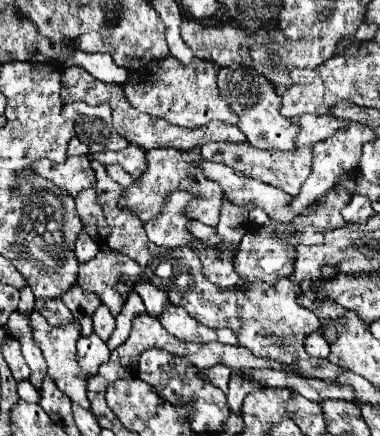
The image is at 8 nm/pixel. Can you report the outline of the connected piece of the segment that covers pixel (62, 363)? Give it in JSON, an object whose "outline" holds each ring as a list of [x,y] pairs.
{"outline":[[[36,310],[32,314],[32,318],[34,318],[34,322],[32,322],[34,326],[32,328],[36,330],[36,338],[34,340],[42,348],[42,354],[46,358],[46,362],[48,362],[48,376],[54,378],[54,382],[58,384],[58,388],[62,392],[66,392],[66,396],[72,402],[80,404],[82,408],[90,408],[90,400],[86,396],[86,380],[82,380],[82,374],[78,372],[78,362],[76,362],[76,342],[80,338],[80,324],[78,324],[78,320],[72,320],[66,326],[52,326]]]}

